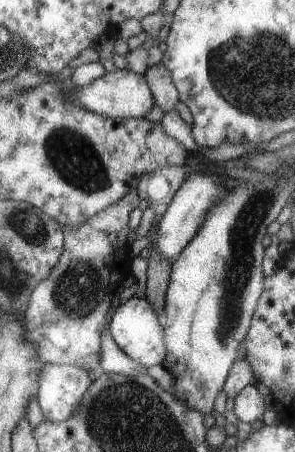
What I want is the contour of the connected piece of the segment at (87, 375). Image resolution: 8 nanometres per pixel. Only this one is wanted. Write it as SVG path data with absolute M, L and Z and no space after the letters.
M43 364L38 373L35 400L41 408L45 420L64 420L74 411L83 393L99 375L99 369L79 367L75 364Z

